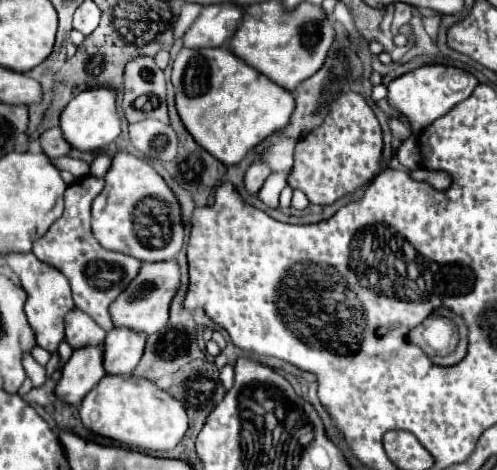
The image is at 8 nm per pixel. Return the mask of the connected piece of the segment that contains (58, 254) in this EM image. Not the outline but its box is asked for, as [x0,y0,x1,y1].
[32,176,142,332]

